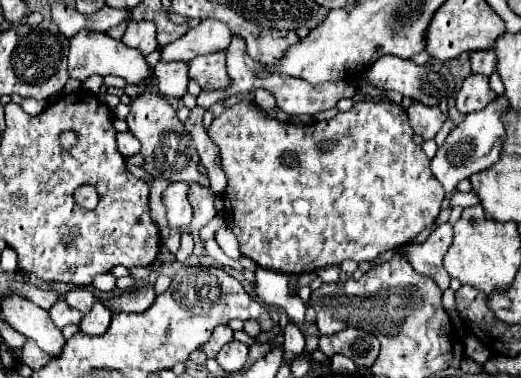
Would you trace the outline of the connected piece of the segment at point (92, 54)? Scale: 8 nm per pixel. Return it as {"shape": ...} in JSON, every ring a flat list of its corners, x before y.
{"shape":[[81,30,77,36,71,38,71,48,69,48,69,76,85,82,91,74,101,74,101,76,121,76,125,78,129,84,145,84,149,80,153,80,153,68,147,64,145,56,139,54,139,50,135,48,127,48,123,46,123,42,117,42,113,38,109,38,107,34,99,34,99,32,87,32]]}

